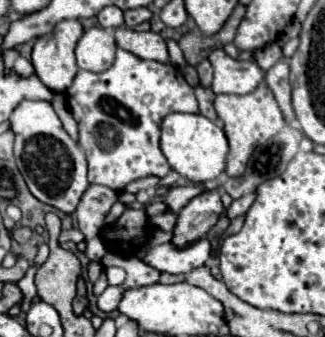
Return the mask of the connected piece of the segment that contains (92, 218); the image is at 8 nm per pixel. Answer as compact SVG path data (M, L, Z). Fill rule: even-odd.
M92 184L84 196L78 202L76 216L78 216L78 226L80 232L86 236L86 240L94 238L100 234L104 216L110 210L110 206L116 202L118 194L106 186L96 186Z

